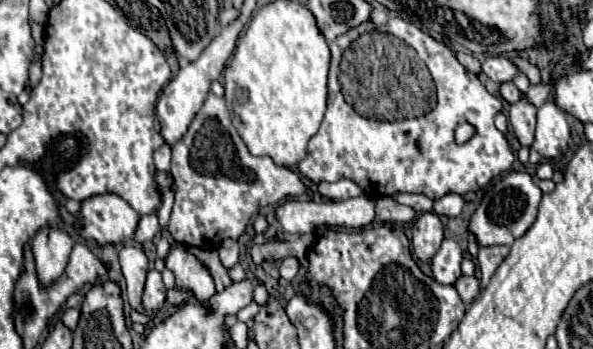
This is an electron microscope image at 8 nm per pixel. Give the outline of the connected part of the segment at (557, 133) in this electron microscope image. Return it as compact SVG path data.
M549 99L537 109L537 129L535 129L535 141L533 149L549 159L561 159L571 141L571 125L567 121L567 115L555 107L555 103Z

